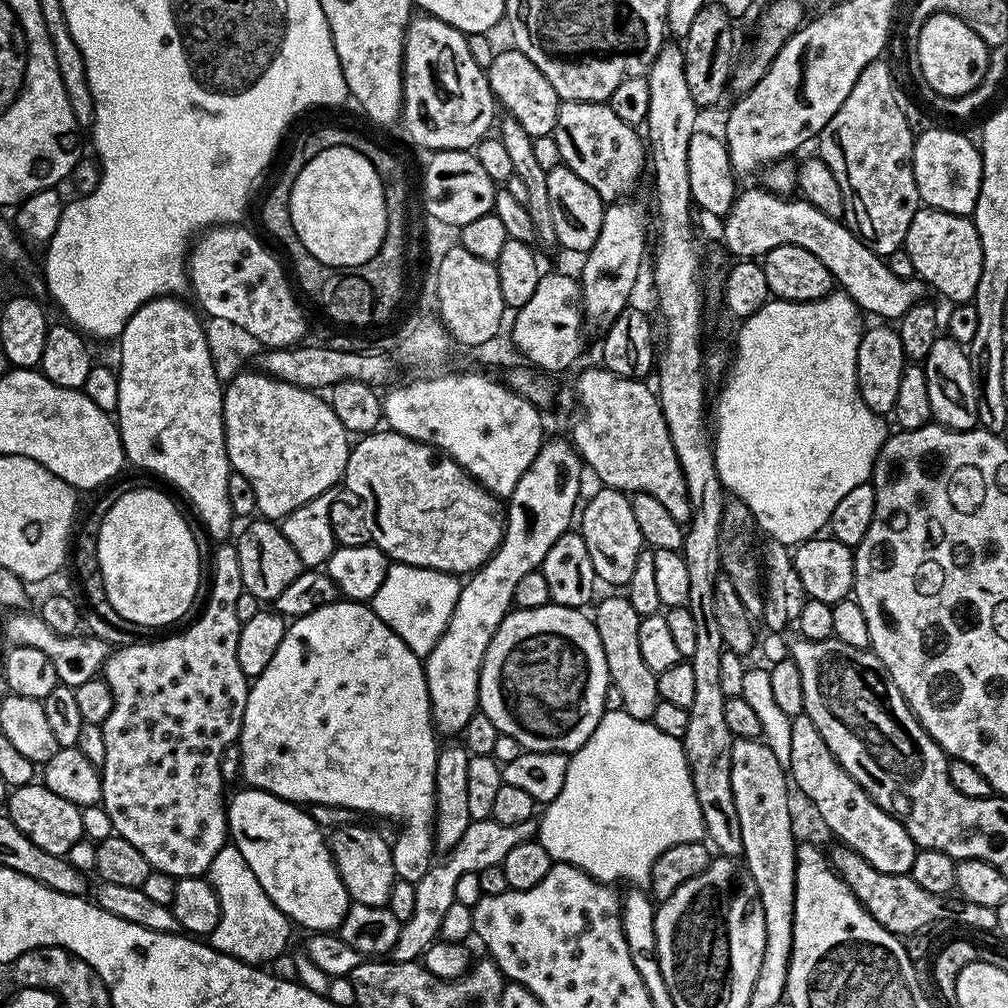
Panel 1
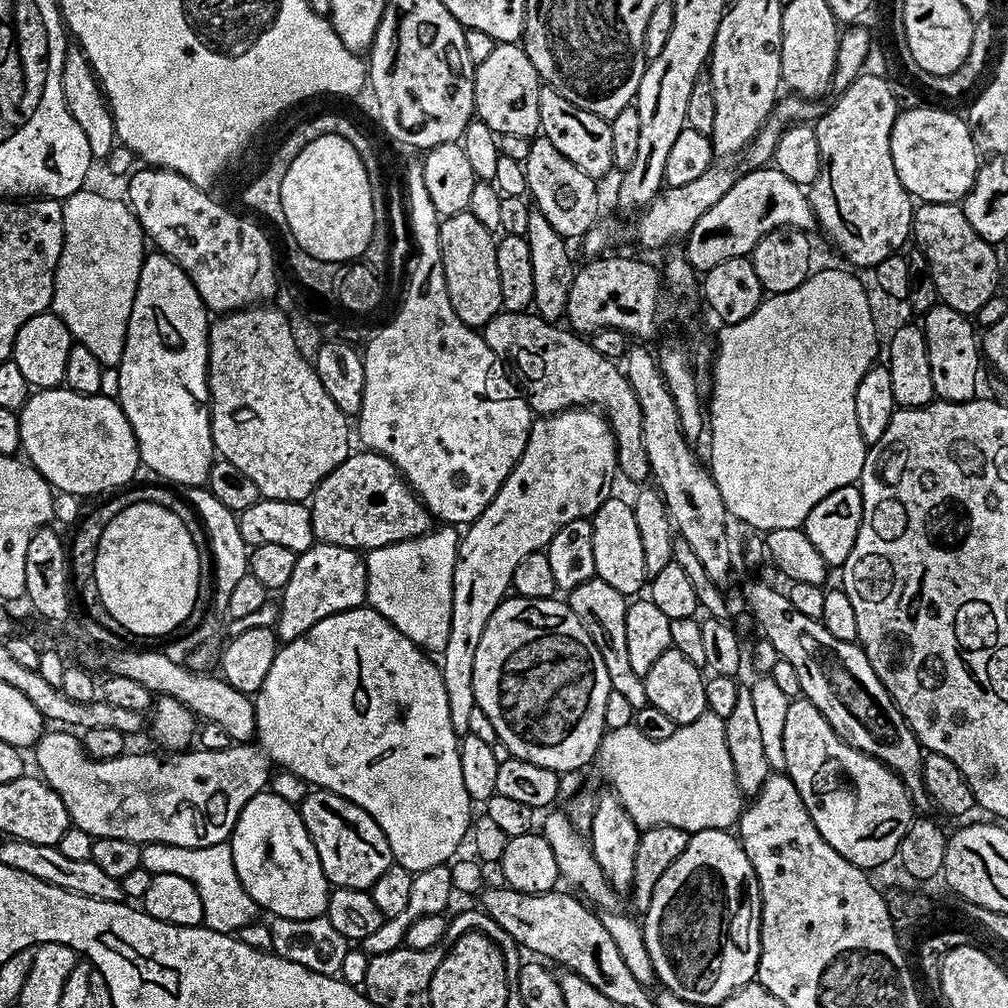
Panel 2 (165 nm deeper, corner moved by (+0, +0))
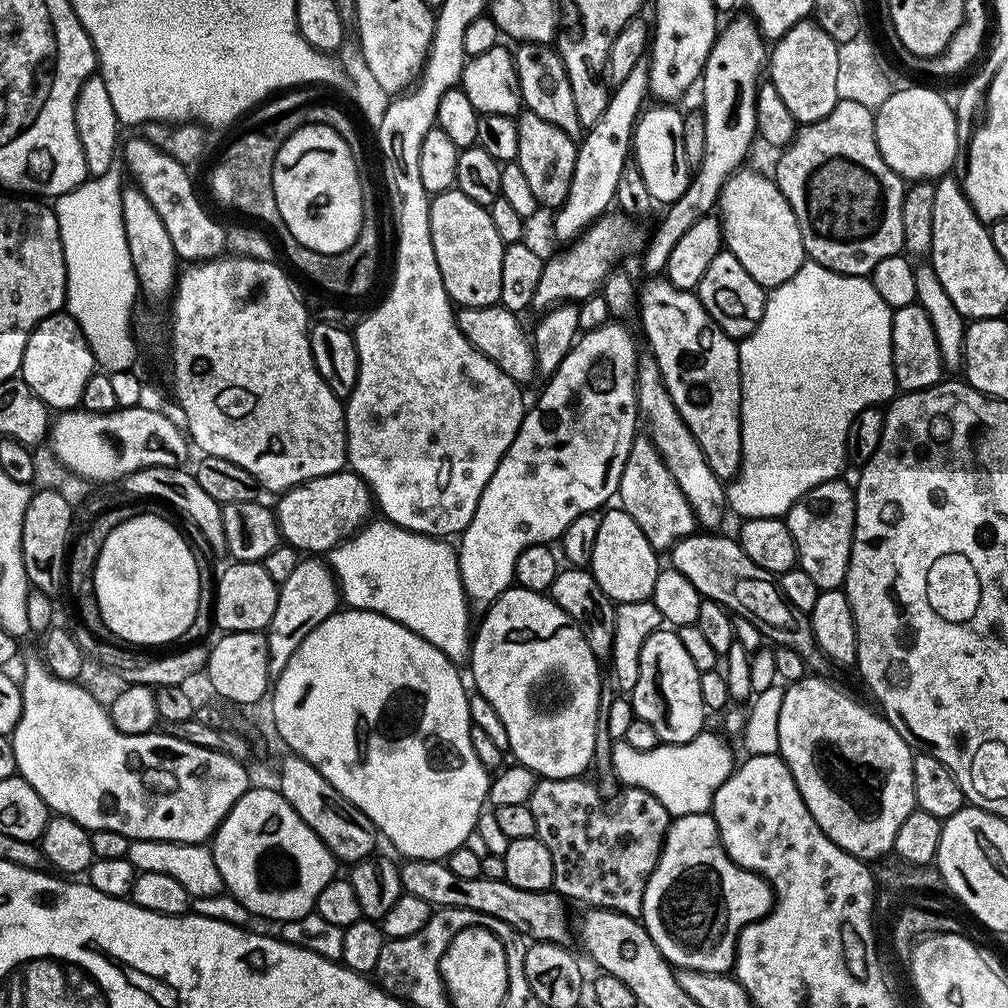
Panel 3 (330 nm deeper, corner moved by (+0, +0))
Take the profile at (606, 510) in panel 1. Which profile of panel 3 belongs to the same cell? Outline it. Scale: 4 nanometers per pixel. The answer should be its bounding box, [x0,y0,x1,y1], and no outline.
[590,507,661,604]

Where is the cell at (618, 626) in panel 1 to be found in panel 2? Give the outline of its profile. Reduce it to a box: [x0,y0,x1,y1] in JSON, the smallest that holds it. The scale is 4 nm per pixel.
[566,578,648,710]

